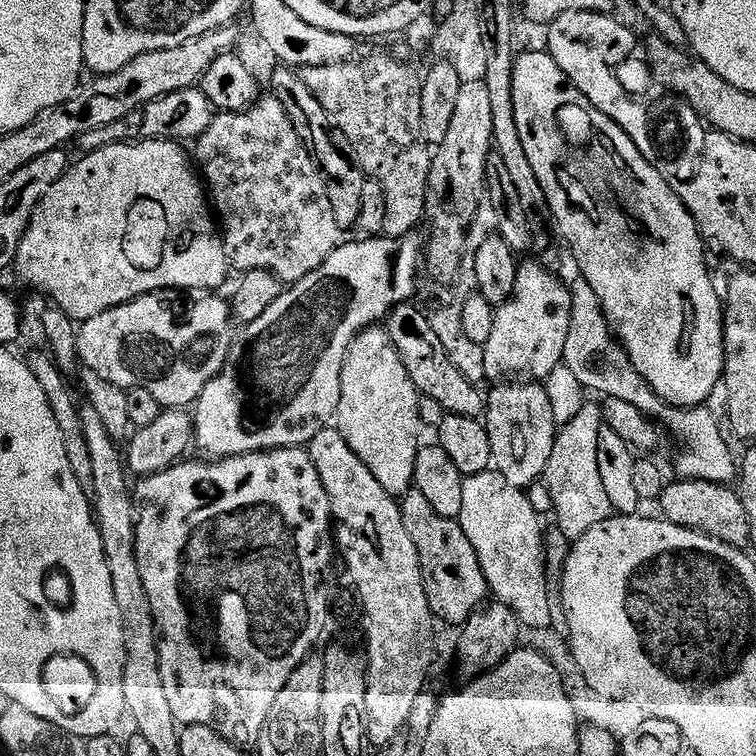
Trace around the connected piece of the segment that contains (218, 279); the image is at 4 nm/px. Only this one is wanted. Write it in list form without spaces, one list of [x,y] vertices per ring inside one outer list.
[[[142,140],[139,142],[121,142],[107,144],[105,148],[98,148],[89,152],[83,158],[69,167],[66,175],[56,181],[56,185],[40,199],[40,204],[30,218],[30,226],[20,243],[16,255],[15,267],[20,268],[20,276],[32,288],[45,292],[55,307],[61,308],[76,322],[83,322],[94,318],[98,314],[117,308],[119,304],[128,304],[140,296],[163,293],[163,288],[204,288],[200,290],[216,290],[216,287],[227,278],[230,273],[230,261],[224,249],[224,237],[218,227],[217,217],[210,207],[209,197],[206,195],[205,185],[194,167],[193,161],[183,152],[179,143],[170,140]]]

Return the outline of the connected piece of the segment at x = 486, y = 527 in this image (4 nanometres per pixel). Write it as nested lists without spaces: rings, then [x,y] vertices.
[[[495,470],[469,476],[462,486],[462,510],[458,513],[458,519],[466,538],[470,538],[470,546],[474,546],[478,554],[478,562],[488,582],[489,593],[499,603],[510,606],[510,610],[518,614],[525,629],[551,629],[554,618],[550,614],[550,594],[546,590],[545,529],[540,528],[541,513],[536,512],[534,506],[530,506],[527,491],[510,486],[510,482],[506,482],[506,478],[502,478]]]

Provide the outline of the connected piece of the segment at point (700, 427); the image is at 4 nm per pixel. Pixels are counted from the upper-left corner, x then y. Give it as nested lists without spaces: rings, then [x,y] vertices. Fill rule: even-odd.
[[[583,278],[577,279],[577,284],[574,283],[571,285],[570,291],[572,293],[572,318],[570,320],[570,334],[566,336],[566,350],[564,351],[564,358],[562,363],[565,364],[565,366],[569,367],[571,371],[573,371],[575,377],[578,378],[578,381],[581,382],[581,386],[585,390],[591,390],[593,388],[596,392],[601,392],[601,397],[607,398],[607,397],[616,397],[618,399],[621,399],[623,402],[630,402],[631,405],[636,406],[638,410],[645,413],[645,415],[652,418],[652,420],[659,422],[667,431],[672,431],[672,436],[674,439],[677,440],[678,443],[681,444],[684,449],[680,452],[680,457],[676,460],[676,476],[686,479],[686,480],[705,480],[706,482],[714,482],[715,484],[726,484],[731,485],[733,481],[737,479],[738,476],[738,460],[732,457],[732,452],[730,449],[728,449],[728,440],[729,437],[726,435],[725,429],[722,427],[720,429],[720,424],[718,421],[716,421],[716,416],[714,413],[711,412],[711,407],[708,406],[701,406],[698,408],[676,408],[672,404],[668,404],[663,400],[662,398],[658,398],[658,394],[654,394],[654,390],[649,386],[649,384],[646,382],[646,378],[642,378],[642,374],[638,374],[638,370],[634,370],[634,366],[630,362],[630,358],[628,357],[628,351],[625,350],[623,344],[620,343],[619,339],[614,335],[612,331],[612,325],[608,323],[608,320],[604,317],[604,311],[600,309],[600,303],[598,302],[598,294],[594,294],[594,290],[590,290],[590,286],[588,283],[583,280]]]

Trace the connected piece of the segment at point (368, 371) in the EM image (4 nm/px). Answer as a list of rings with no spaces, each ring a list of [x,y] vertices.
[[[373,326],[350,346],[342,370],[342,394],[334,421],[350,450],[382,482],[382,490],[400,498],[413,487],[414,462],[422,447],[420,399],[387,327]]]

